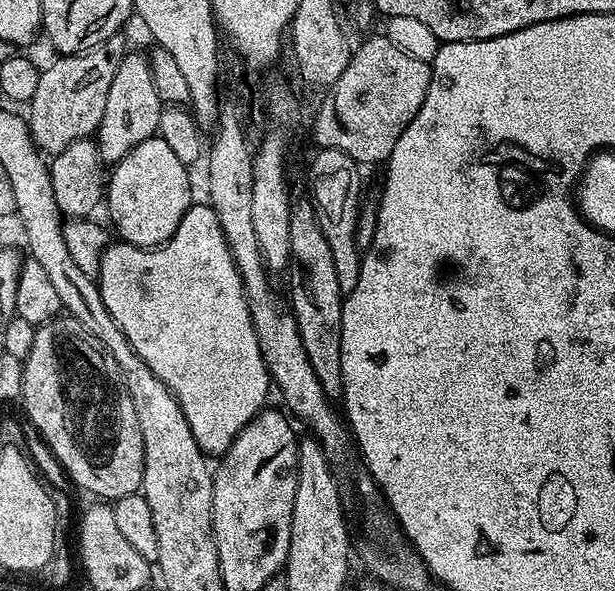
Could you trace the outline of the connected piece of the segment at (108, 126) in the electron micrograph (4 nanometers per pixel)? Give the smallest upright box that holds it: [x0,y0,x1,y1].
[95,51,160,166]

